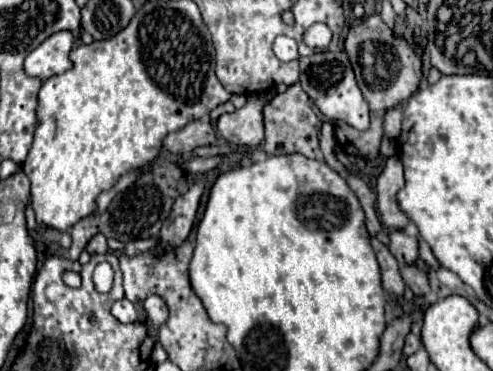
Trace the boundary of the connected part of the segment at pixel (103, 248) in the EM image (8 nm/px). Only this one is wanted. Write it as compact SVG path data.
M97 233L97 235L89 241L87 251L89 251L91 255L95 255L95 253L107 253L107 251L109 251L109 247L107 247L107 239L105 239L101 233Z

